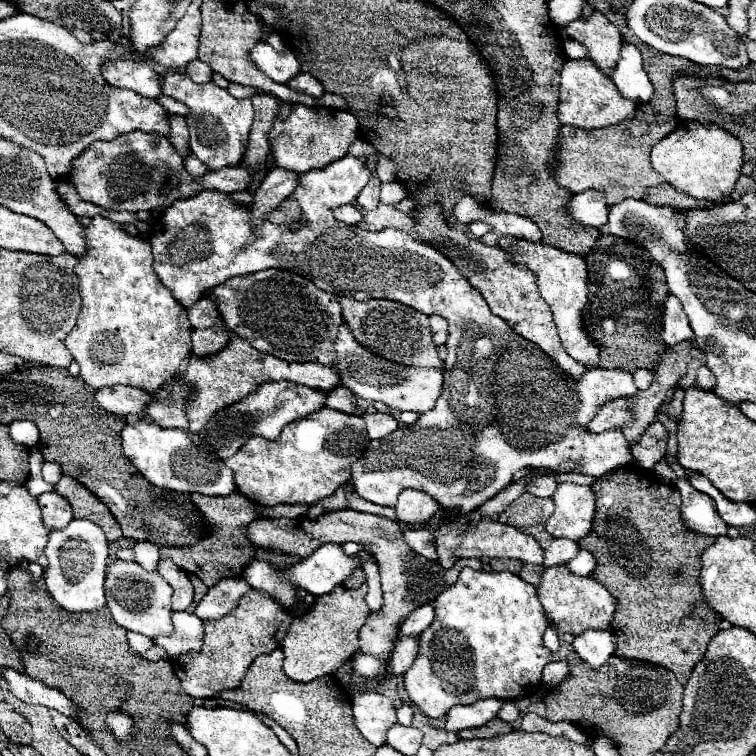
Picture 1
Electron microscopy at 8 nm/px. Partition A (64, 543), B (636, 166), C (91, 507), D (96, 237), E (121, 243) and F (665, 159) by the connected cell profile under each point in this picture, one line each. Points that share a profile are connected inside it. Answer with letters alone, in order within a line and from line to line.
A
B
C
D E
F

